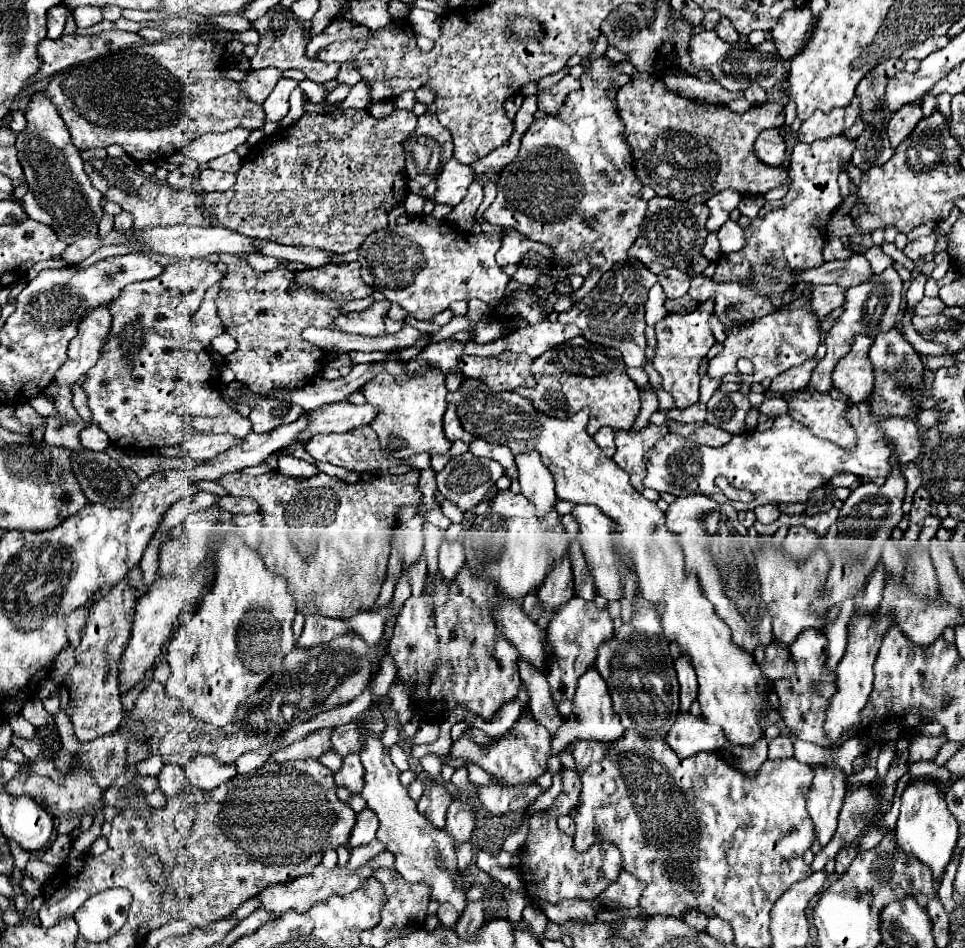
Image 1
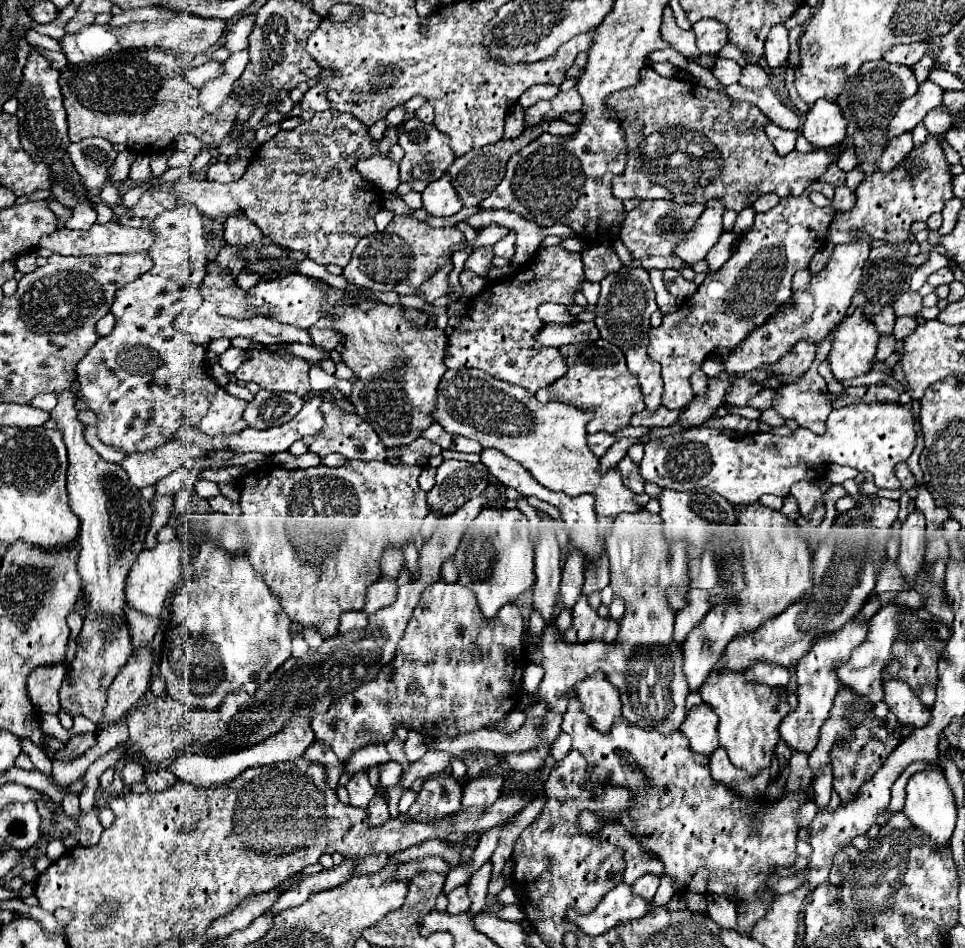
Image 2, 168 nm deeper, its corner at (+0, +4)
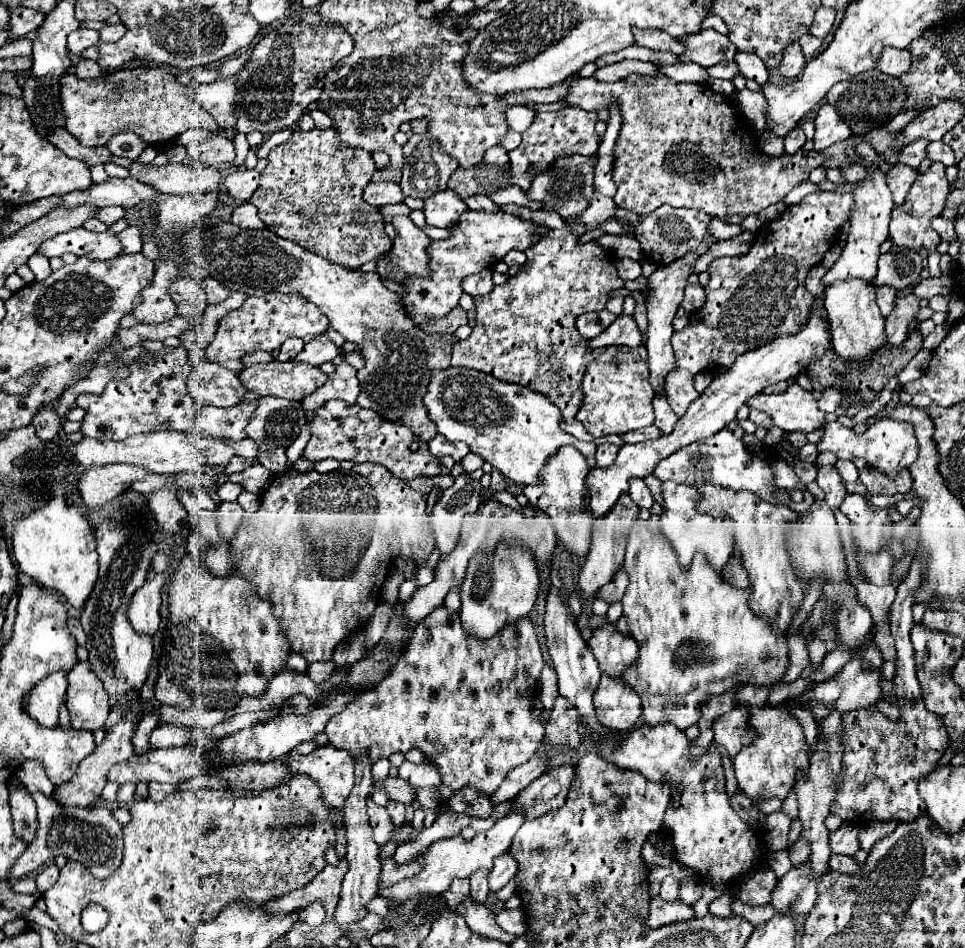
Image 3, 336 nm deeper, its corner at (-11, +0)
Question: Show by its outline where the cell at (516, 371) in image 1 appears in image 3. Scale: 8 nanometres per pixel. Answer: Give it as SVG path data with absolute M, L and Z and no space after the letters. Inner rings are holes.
M617 104L609 106L611 118L607 122L607 132L603 136L603 142L599 146L599 158L595 164L595 192L589 200L589 206L583 214L565 220L565 226L559 230L547 230L545 238L539 240L539 244L535 244L531 250L525 252L527 262L525 266L511 276L505 284L501 286L493 286L493 290L487 296L475 296L475 308L477 308L477 318L475 318L475 328L471 332L471 336L467 340L455 342L453 344L453 352L451 352L451 364L453 366L467 366L467 368L475 368L481 370L485 374L491 374L503 382L515 382L521 384L525 388L531 388L539 394L545 394L555 406L559 406L559 410L565 416L565 424L563 430L573 434L579 440L591 440L595 444L603 444L605 438L591 438L591 434L583 428L581 422L575 420L575 414L583 402L583 390L581 390L581 378L585 374L587 364L593 360L593 350L589 348L589 340L585 340L579 330L575 328L575 320L577 316L585 314L585 312L593 312L593 310L603 310L605 302L609 300L609 294L613 290L619 290L625 286L625 282L619 278L617 268L615 268L615 258L611 256L609 250L601 248L597 242L585 242L579 244L581 232L577 232L573 226L583 224L585 230L593 230L597 226L601 226L603 222L611 220L615 216L615 184L611 180L613 174L613 148L615 142L619 138L619 130L621 130L621 112Z

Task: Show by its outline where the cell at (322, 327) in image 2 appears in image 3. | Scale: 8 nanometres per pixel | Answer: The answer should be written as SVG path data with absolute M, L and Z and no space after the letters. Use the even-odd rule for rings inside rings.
M321 334L315 340L307 342L305 350L299 352L293 360L305 362L305 364L311 364L311 366L321 366L323 362L331 362L339 354L341 354L341 350L327 338L327 334Z

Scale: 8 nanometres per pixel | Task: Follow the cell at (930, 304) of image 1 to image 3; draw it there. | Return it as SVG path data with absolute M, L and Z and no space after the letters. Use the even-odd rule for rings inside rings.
M899 294L895 298L893 312L885 318L887 344L899 346L903 344L903 334L909 332L909 324L913 316L919 312L919 298L913 294Z

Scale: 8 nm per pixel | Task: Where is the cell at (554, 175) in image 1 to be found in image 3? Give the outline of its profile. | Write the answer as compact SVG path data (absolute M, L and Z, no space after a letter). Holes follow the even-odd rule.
M577 154L557 158L551 170L545 170L543 174L535 176L531 192L527 192L527 196L531 200L543 202L545 210L555 210L567 220L571 218L571 214L581 214L583 206L587 206L587 198L591 198L593 190L593 168L595 168L595 158L579 158Z

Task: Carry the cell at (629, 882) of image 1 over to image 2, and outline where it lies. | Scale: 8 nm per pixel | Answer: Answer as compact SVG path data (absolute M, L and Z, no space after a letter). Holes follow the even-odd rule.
M644 874L630 888L632 888L632 892L636 896L640 896L644 900L650 900L656 894L656 890L658 890L658 882L660 882L660 876L656 876L656 874Z

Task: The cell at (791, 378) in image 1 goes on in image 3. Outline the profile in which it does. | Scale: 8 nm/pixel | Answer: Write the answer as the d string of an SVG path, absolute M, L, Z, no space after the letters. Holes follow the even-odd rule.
M751 410L751 414L749 414L749 420L755 424L755 426L759 426L759 428L765 428L765 430L771 430L773 426L771 426L771 418L767 418L763 412L759 412L759 410Z

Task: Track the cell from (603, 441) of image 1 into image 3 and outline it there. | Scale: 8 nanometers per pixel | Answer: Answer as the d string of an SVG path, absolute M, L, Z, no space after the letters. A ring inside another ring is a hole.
M601 444L597 446L597 454L595 454L595 462L599 468L607 468L615 462L617 458L617 452L619 452L619 446L615 444Z

